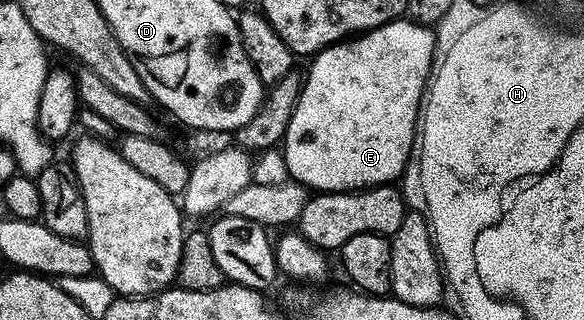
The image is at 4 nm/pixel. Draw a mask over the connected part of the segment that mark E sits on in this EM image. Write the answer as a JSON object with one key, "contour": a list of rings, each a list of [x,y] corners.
{"contour":[[[406,17],[313,56],[284,140],[289,178],[314,193],[356,191],[401,180],[433,60],[434,31]]]}

